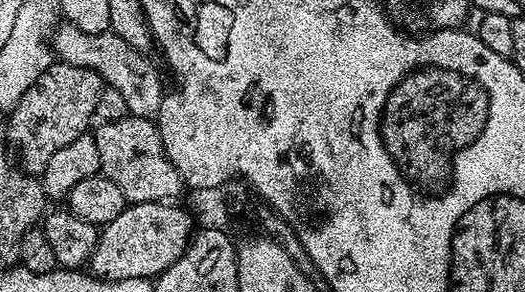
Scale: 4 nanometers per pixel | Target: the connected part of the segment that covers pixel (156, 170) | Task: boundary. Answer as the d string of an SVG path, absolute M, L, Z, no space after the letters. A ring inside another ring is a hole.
M128 114L119 121L98 122L96 127L92 137L99 148L100 174L119 185L126 204L180 200L181 191L184 192L186 186L163 149L163 141L153 119Z

